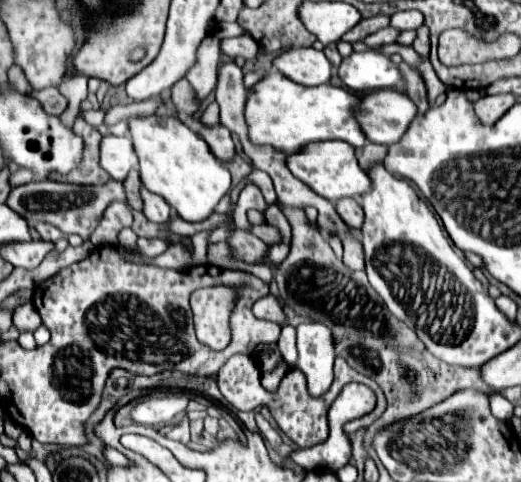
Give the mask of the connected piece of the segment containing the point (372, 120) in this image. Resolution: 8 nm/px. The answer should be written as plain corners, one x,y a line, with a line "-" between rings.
397,89
369,91
357,105
357,123
371,143
397,143
415,115
415,103

